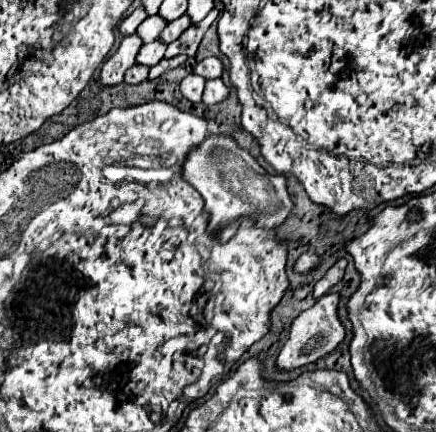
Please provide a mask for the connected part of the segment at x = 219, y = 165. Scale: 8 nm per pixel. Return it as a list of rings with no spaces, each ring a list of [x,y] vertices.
[[[207,137],[207,141],[199,149],[191,151],[183,171],[185,179],[205,197],[205,209],[207,213],[211,213],[209,229],[221,229],[221,241],[229,241],[241,217],[253,217],[257,221],[257,227],[277,229],[293,209],[286,176],[267,175],[256,159],[239,147],[231,137]]]

